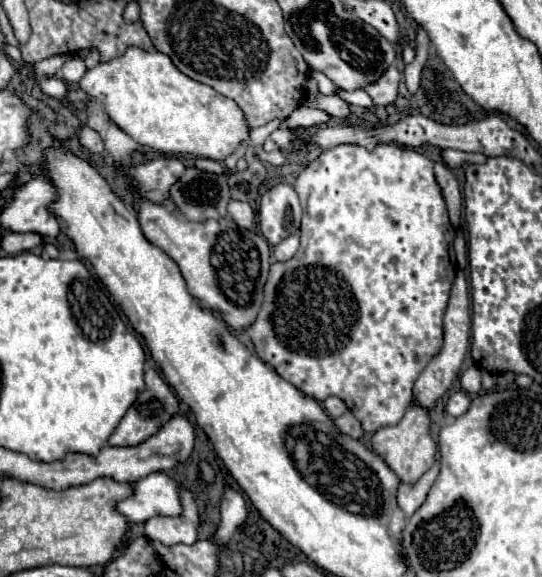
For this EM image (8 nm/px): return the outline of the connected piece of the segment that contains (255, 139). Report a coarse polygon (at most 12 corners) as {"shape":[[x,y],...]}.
{"shape":[[276,118],[250,131],[249,144],[262,145],[283,120]]}

